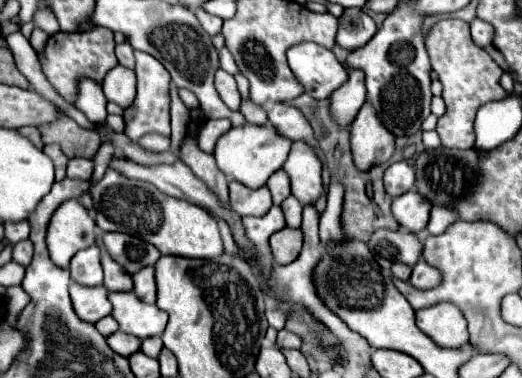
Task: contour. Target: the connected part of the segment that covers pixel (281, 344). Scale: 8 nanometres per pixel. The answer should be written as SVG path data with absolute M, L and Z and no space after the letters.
M280 330L280 332L278 332L276 346L278 346L278 348L302 348L302 340L300 340L300 336L296 336L294 332Z

